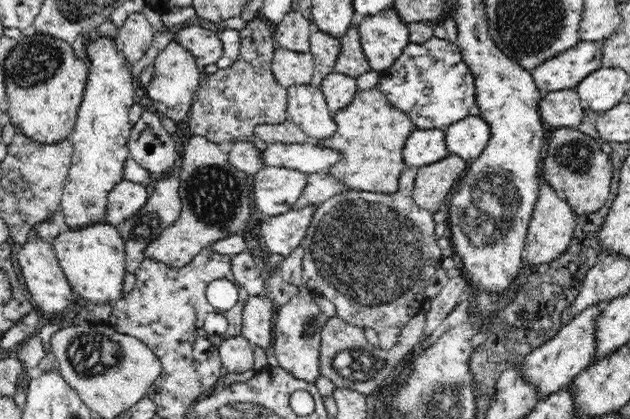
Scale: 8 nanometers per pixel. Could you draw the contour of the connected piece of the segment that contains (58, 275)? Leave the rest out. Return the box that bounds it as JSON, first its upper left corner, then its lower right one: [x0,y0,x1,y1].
[16,238,73,315]

